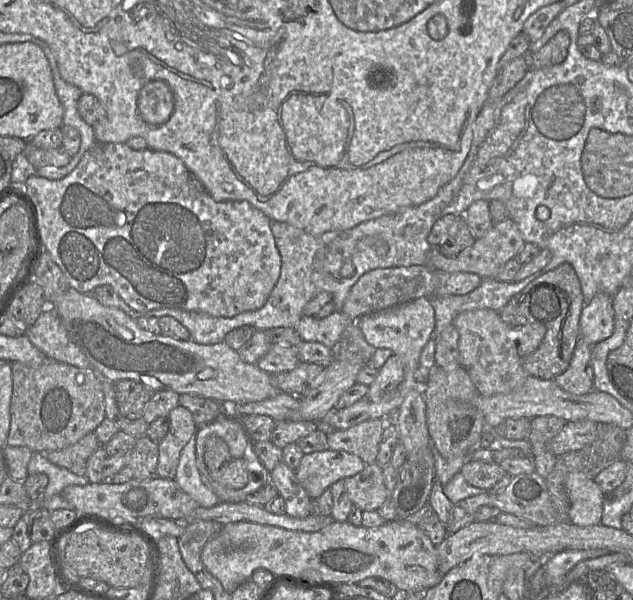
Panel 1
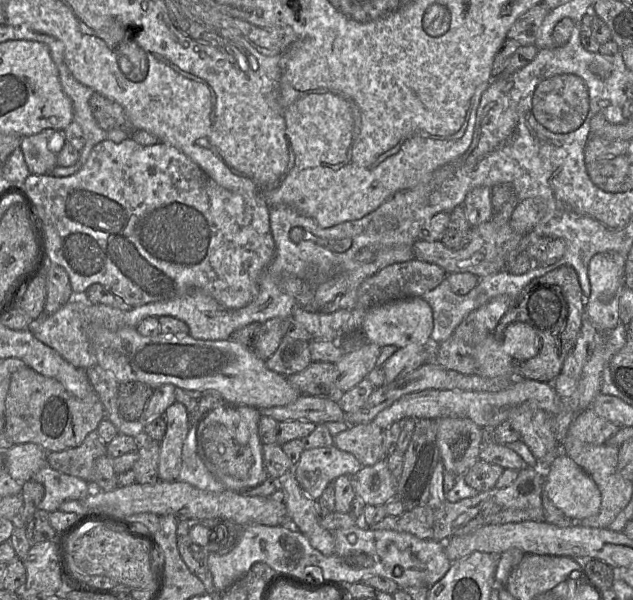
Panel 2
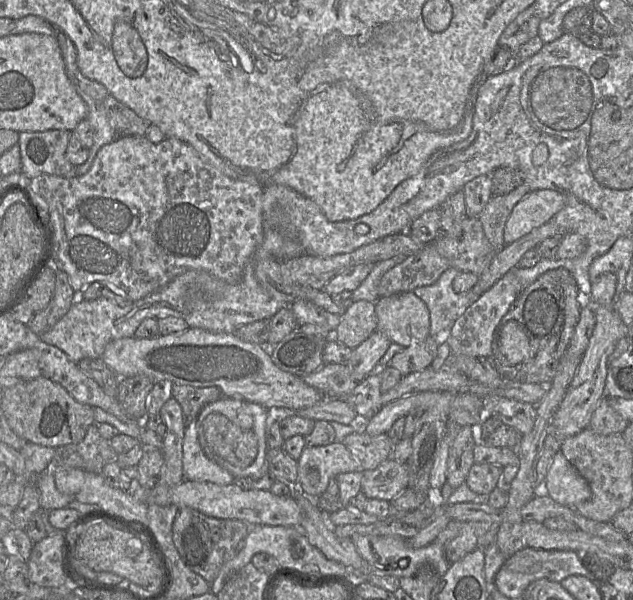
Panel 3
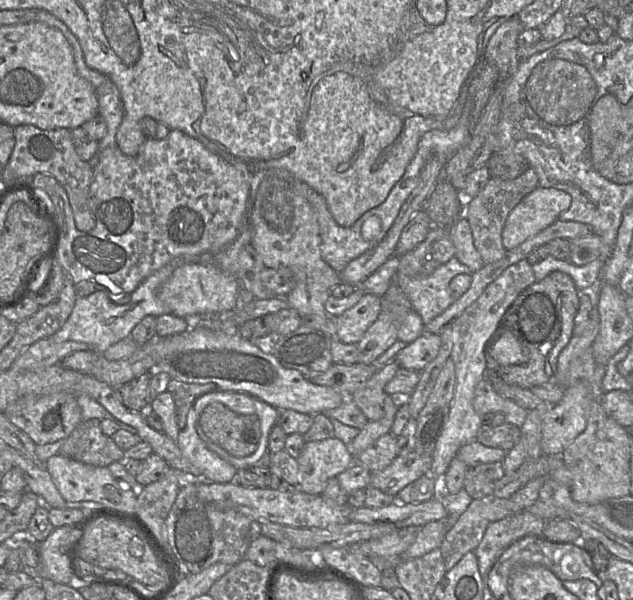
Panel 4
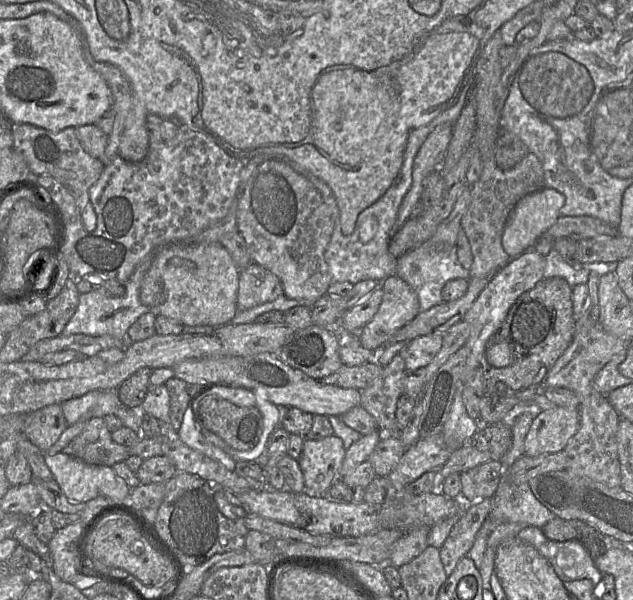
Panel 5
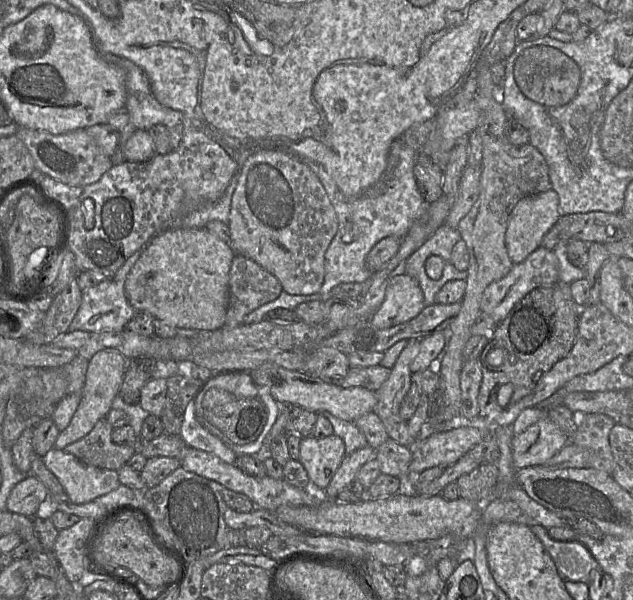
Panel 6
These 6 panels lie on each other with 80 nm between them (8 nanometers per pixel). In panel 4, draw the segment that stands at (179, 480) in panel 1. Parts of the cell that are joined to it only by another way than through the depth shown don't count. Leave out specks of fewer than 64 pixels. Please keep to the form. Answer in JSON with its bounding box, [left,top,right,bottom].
[177,409,237,482]

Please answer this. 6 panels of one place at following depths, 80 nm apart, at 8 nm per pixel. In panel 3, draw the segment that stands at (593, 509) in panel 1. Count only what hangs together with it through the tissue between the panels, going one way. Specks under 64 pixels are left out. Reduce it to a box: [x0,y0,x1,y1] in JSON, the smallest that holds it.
[540,451,592,508]

